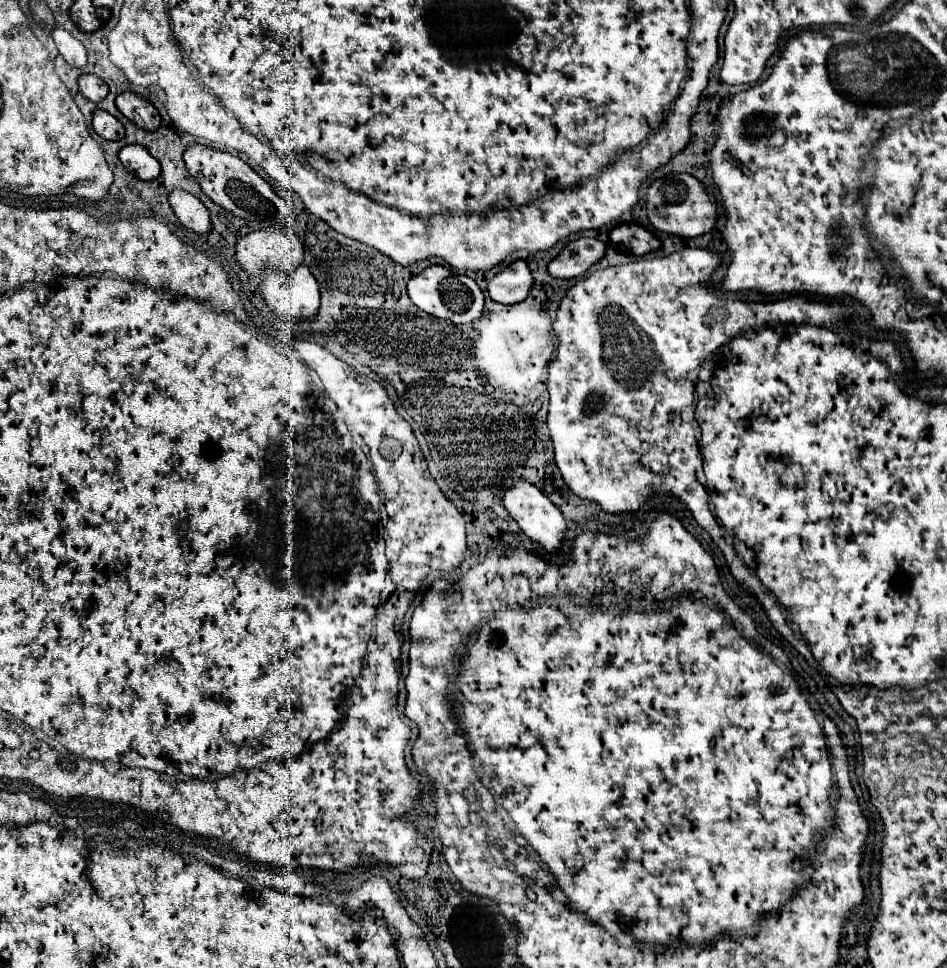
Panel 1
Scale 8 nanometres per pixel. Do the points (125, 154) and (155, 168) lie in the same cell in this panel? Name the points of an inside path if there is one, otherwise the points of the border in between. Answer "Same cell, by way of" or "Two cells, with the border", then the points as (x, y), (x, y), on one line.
Same cell, by way of (151, 164)

